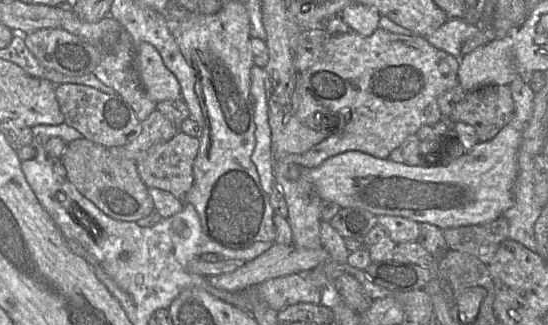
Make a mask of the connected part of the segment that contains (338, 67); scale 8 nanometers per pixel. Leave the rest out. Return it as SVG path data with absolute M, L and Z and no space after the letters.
M377 28L370 36L362 36L350 30L348 33L339 37L330 37L324 47L320 59L306 71L299 74L296 117L300 123L318 133L327 133L332 129L332 127L332 132L334 133L313 146L307 152L303 154L287 154L285 155L285 160L281 161L295 163L306 168L314 168L321 165L330 157L353 150L361 151L381 159L388 158L394 149L396 149L408 136L416 134L422 126L434 124L443 119L437 100L445 91L453 88L459 83L459 68L460 58L454 57L449 53L432 46L424 36L395 34L381 28Z

